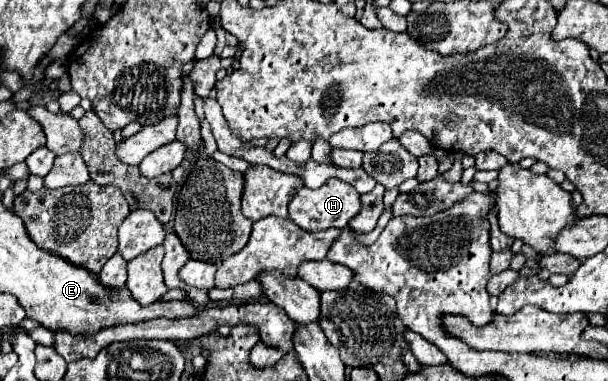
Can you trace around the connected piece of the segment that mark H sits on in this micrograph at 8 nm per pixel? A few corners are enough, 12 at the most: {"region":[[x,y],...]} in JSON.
{"region":[[339,178],[301,188],[289,218],[307,232],[345,228],[361,210]]}

